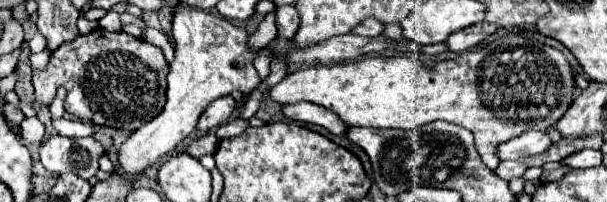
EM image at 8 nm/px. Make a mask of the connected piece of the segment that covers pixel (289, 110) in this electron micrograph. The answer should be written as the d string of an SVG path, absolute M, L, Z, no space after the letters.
M297 102L293 106L283 106L283 114L289 120L295 122L305 122L305 124L317 124L323 126L325 130L329 130L335 136L345 136L347 132L347 124L341 122L337 118L337 114L333 114L331 110L325 110L317 104L309 104L309 102Z

